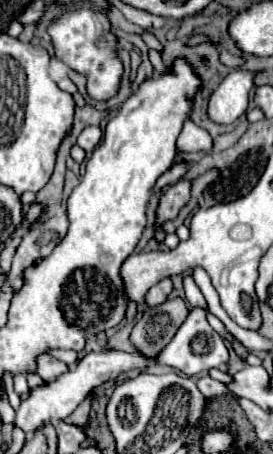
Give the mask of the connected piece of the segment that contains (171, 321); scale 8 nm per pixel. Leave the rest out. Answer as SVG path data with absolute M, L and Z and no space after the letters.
M172 298L162 302L160 306L146 308L142 318L132 328L132 346L140 350L140 354L156 358L156 354L160 354L160 350L164 350L164 346L174 338L186 316L188 308L182 298Z

